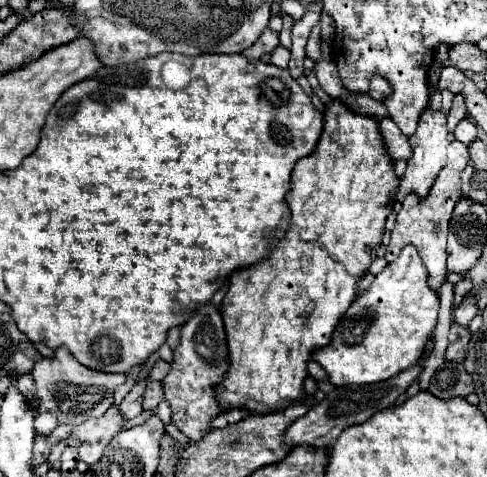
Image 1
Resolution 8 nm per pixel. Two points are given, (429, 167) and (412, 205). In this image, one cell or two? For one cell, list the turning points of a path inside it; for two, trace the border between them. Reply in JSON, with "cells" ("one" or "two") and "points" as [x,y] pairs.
{"cells":"two","points":[[402,203],[408,193],[416,192],[419,198],[422,199],[429,193],[431,186],[435,183],[435,178],[447,165],[448,145],[450,142]]}

